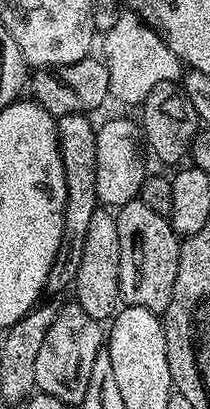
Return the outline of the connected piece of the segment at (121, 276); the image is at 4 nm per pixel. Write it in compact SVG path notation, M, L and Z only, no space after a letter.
M135 199L117 208L114 213L118 223L118 283L120 301L124 305L146 307L146 311L162 315L170 303L174 291L174 279L178 276L178 255L181 238L172 230L171 220L155 211L146 203Z

